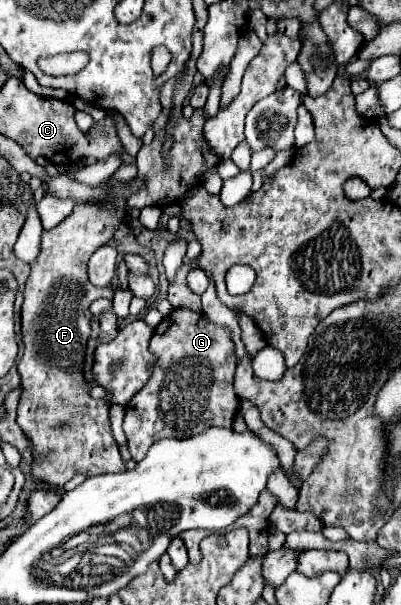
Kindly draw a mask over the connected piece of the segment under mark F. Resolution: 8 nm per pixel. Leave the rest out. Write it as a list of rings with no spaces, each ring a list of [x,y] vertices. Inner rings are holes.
[[[117,182],[109,194],[103,206],[95,204],[75,204],[75,210],[65,222],[61,222],[53,230],[43,232],[43,244],[41,244],[41,254],[37,262],[31,266],[31,276],[27,280],[25,288],[25,300],[23,300],[23,344],[25,344],[25,354],[17,364],[19,376],[21,376],[21,400],[17,406],[17,424],[21,430],[31,438],[33,444],[33,454],[35,454],[35,464],[33,464],[33,476],[39,480],[45,480],[51,486],[63,488],[75,474],[109,474],[109,472],[125,472],[123,458],[119,454],[119,446],[111,436],[111,426],[109,426],[109,404],[103,400],[93,400],[89,396],[89,384],[83,380],[83,356],[85,356],[85,346],[87,338],[91,332],[91,312],[89,304],[95,298],[103,296],[113,296],[111,288],[97,288],[89,282],[87,278],[87,262],[91,254],[105,246],[115,228],[123,222],[127,216],[127,206],[125,198],[137,190],[137,182]]]

